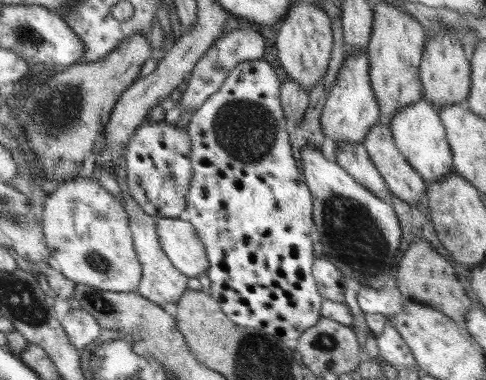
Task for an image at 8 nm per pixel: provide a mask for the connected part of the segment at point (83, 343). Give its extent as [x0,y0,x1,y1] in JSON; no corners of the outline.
[61,309,103,352]

